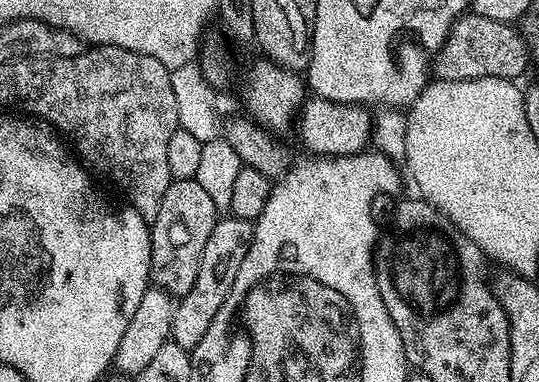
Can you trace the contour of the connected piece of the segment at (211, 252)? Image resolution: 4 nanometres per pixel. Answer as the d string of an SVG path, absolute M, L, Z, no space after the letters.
M232 216L218 217L215 228L211 228L211 236L203 247L203 260L199 260L199 276L195 276L195 288L187 292L173 308L170 339L179 344L179 348L190 352L203 340L207 328L211 328L211 320L223 308L223 300L227 300L227 292L231 292L231 284L235 284L235 276L239 276L239 264L243 264L243 256L247 256L249 246L253 242L253 222Z

